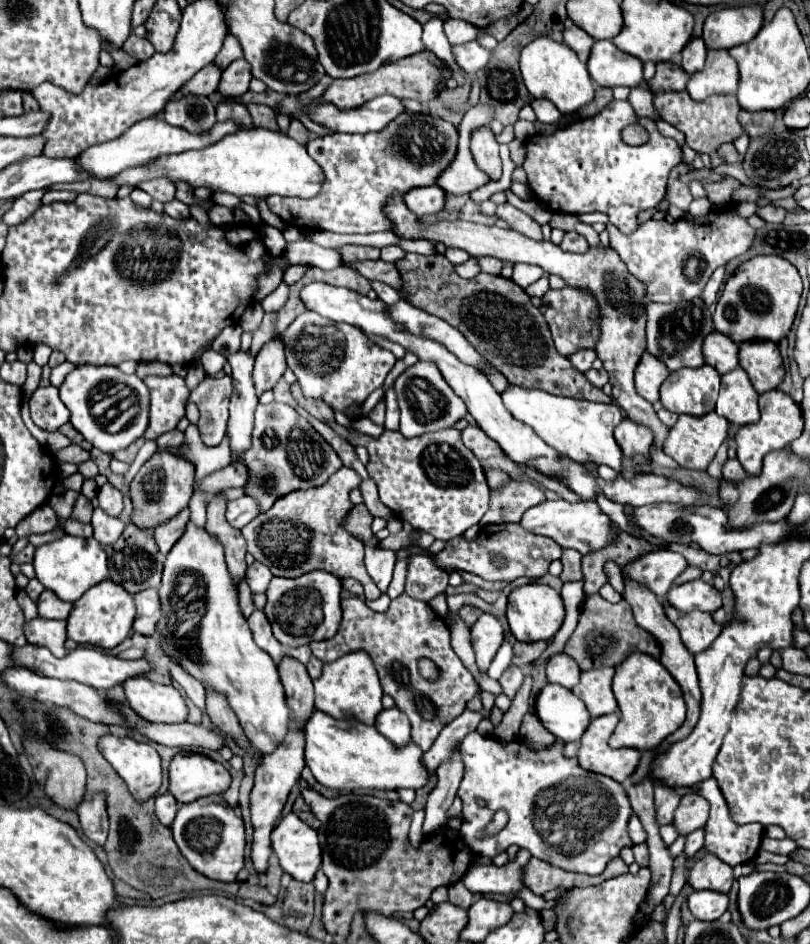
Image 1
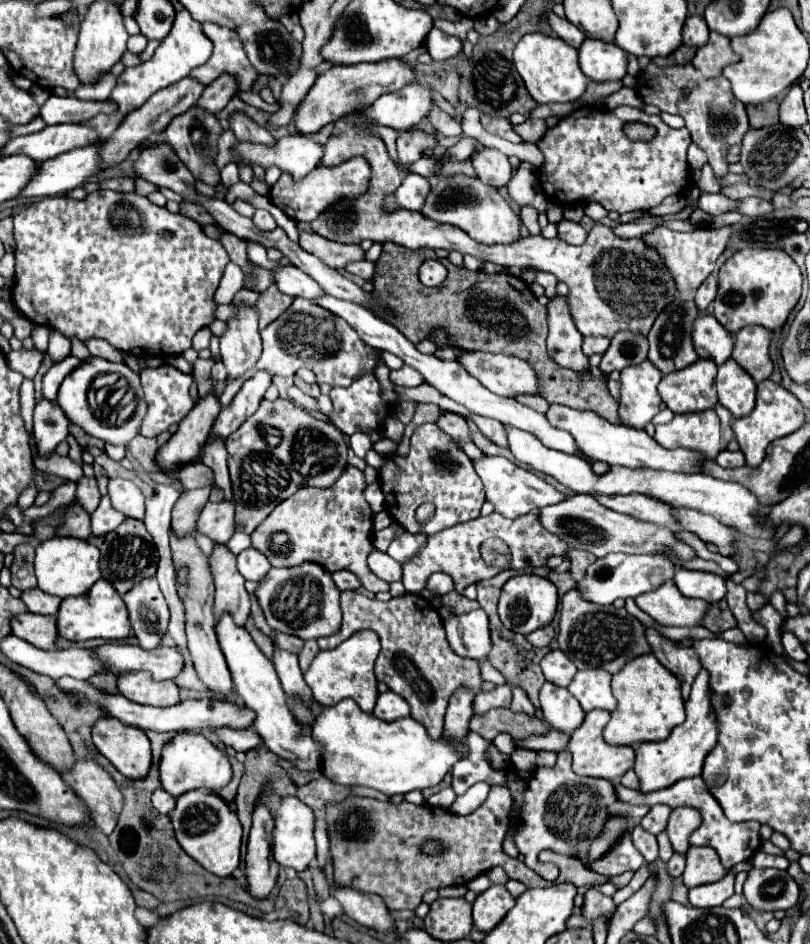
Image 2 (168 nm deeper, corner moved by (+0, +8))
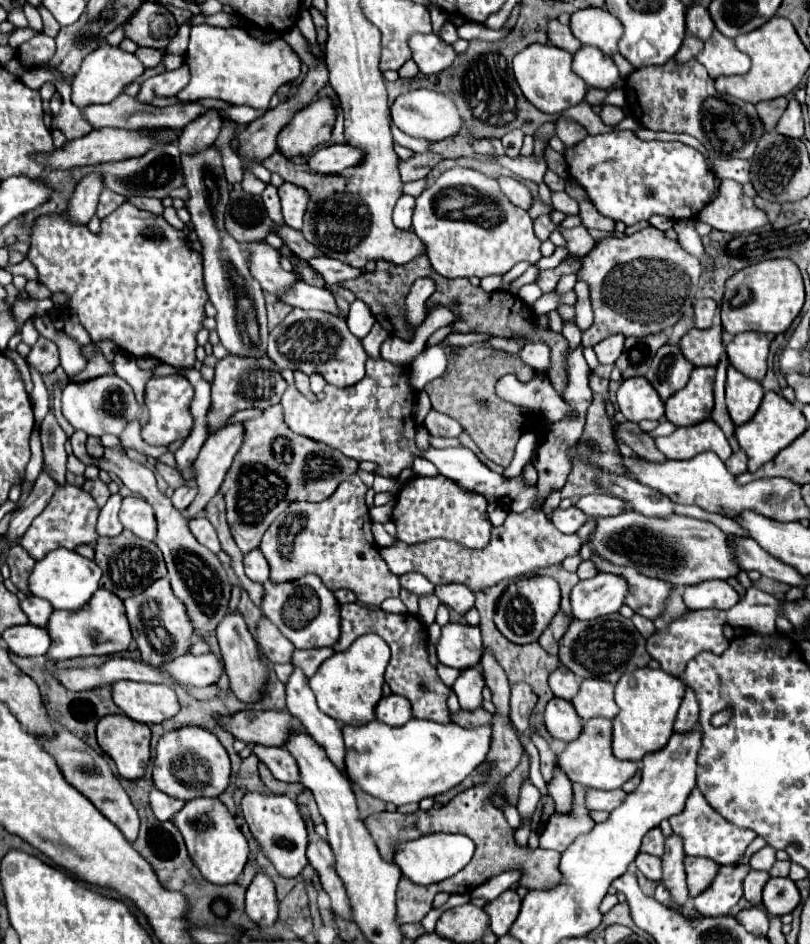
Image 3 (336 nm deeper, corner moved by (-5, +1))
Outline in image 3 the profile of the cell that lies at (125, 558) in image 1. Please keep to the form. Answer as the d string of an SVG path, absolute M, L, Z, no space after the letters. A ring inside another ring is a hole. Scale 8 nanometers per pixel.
M124 530L116 538L100 538L96 542L94 562L102 568L100 586L114 592L122 600L128 596L136 596L138 592L144 592L144 588L150 586L154 580L166 576L164 558L162 558L162 552L156 548L156 544L140 540L130 530Z

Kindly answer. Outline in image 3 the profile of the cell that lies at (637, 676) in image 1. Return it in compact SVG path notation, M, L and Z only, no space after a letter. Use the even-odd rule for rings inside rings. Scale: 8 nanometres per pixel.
M638 668L634 672L626 672L614 690L614 700L620 708L614 718L614 756L618 760L640 762L646 754L664 748L672 736L672 726L684 692L686 686L662 670Z

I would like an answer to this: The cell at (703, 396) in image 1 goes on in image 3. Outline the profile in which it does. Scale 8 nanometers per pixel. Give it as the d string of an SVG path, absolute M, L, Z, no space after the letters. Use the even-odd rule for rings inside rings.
M694 368L688 384L682 390L678 390L674 396L670 396L670 400L666 402L666 418L674 426L694 426L710 416L714 408L714 394L712 394L714 376L716 376L716 368Z

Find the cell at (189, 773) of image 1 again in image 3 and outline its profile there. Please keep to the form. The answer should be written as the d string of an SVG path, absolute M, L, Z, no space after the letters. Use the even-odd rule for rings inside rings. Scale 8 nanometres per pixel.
M186 724L178 730L166 732L158 740L152 780L158 790L184 802L200 796L216 798L226 790L230 782L230 758L226 748L210 730L196 724Z

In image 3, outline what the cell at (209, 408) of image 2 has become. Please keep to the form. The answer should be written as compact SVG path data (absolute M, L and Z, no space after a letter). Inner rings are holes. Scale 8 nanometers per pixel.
M228 354L226 358L218 360L214 370L216 370L216 376L212 382L212 408L208 416L210 430L216 430L220 424L224 424L226 418L230 418L238 410L248 410L248 408L266 410L278 404L288 386L280 376L276 364L268 356L246 358L246 356Z

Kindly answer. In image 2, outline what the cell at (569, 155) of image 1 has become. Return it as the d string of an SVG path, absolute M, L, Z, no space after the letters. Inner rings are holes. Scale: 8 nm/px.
M619 105L611 111L607 109L595 109L595 107L581 107L577 113L571 113L563 117L555 127L547 129L543 139L537 143L539 151L543 153L545 161L539 167L539 181L541 189L547 195L547 199L555 205L567 207L579 203L597 201L607 211L615 213L627 213L635 209L651 209L657 207L665 197L679 195L687 189L691 183L691 173L687 165L687 147L691 145L691 135L687 129L671 129L661 121L659 115L649 115L643 109ZM627 121L641 121L647 125L653 125L657 129L655 139L651 141L631 141L623 135L623 123Z

